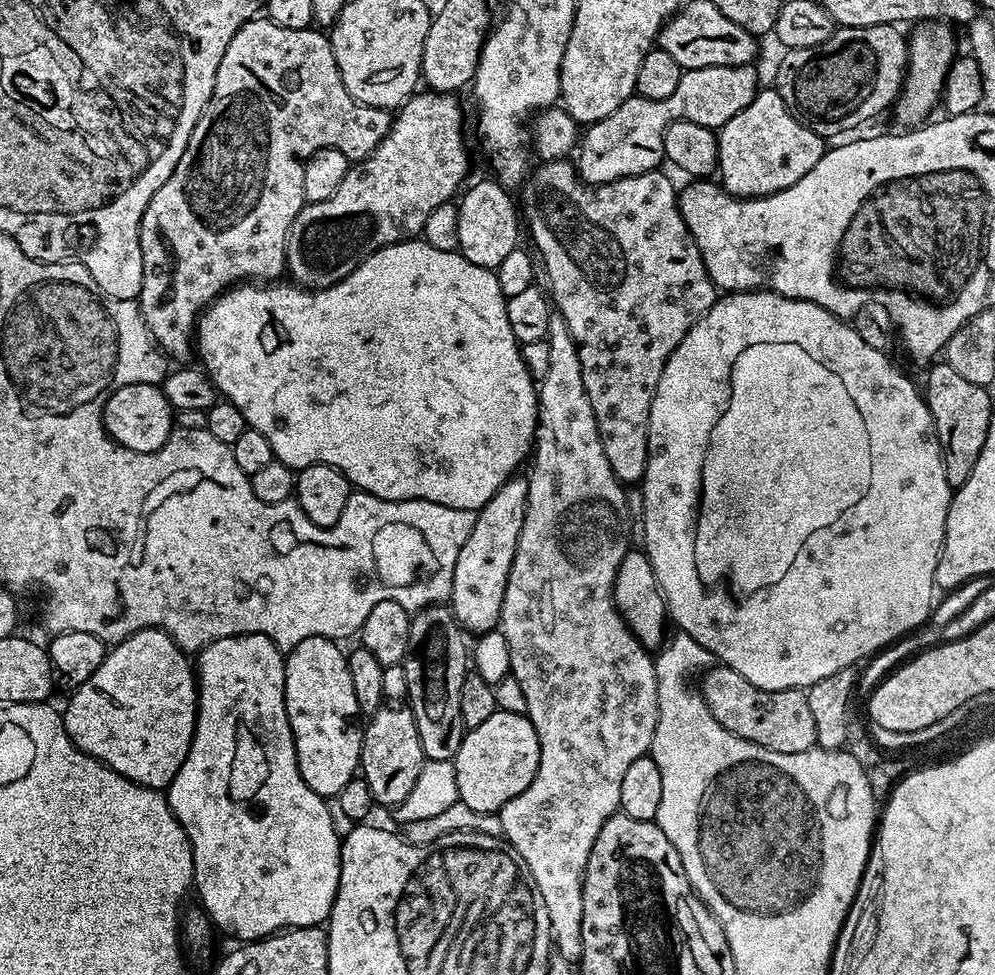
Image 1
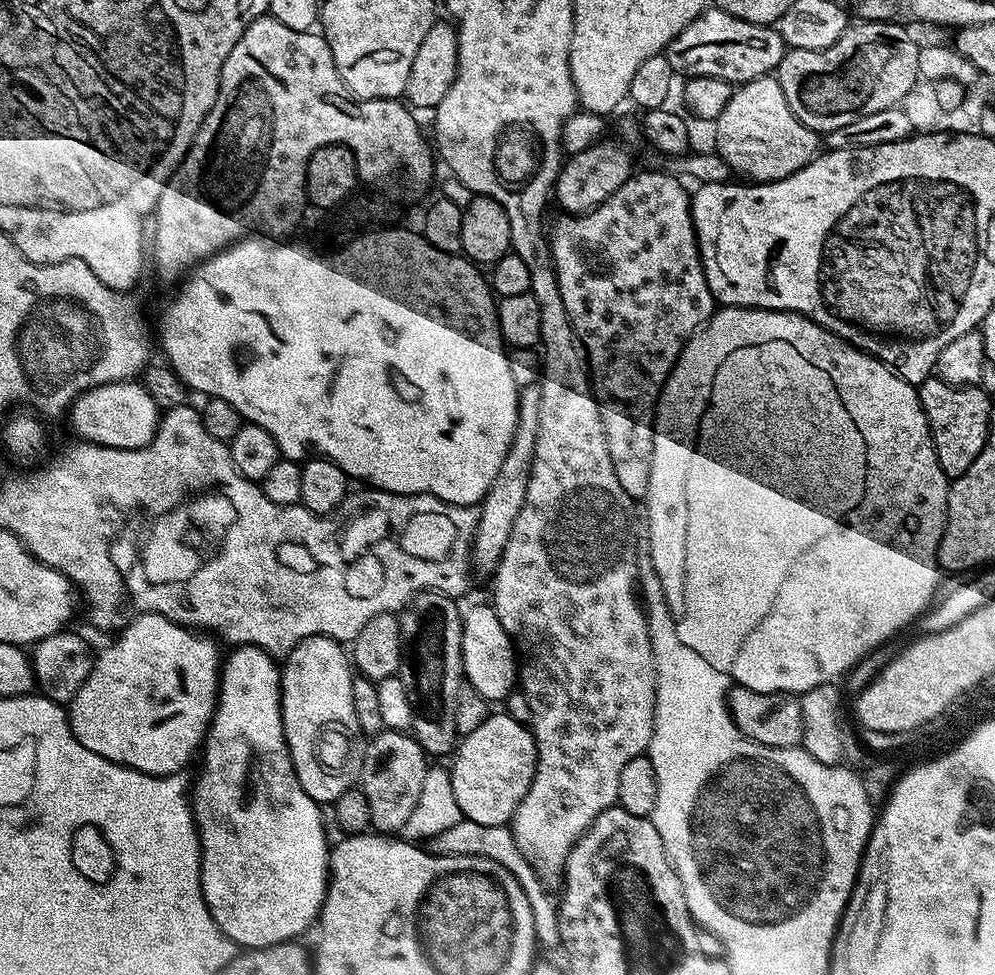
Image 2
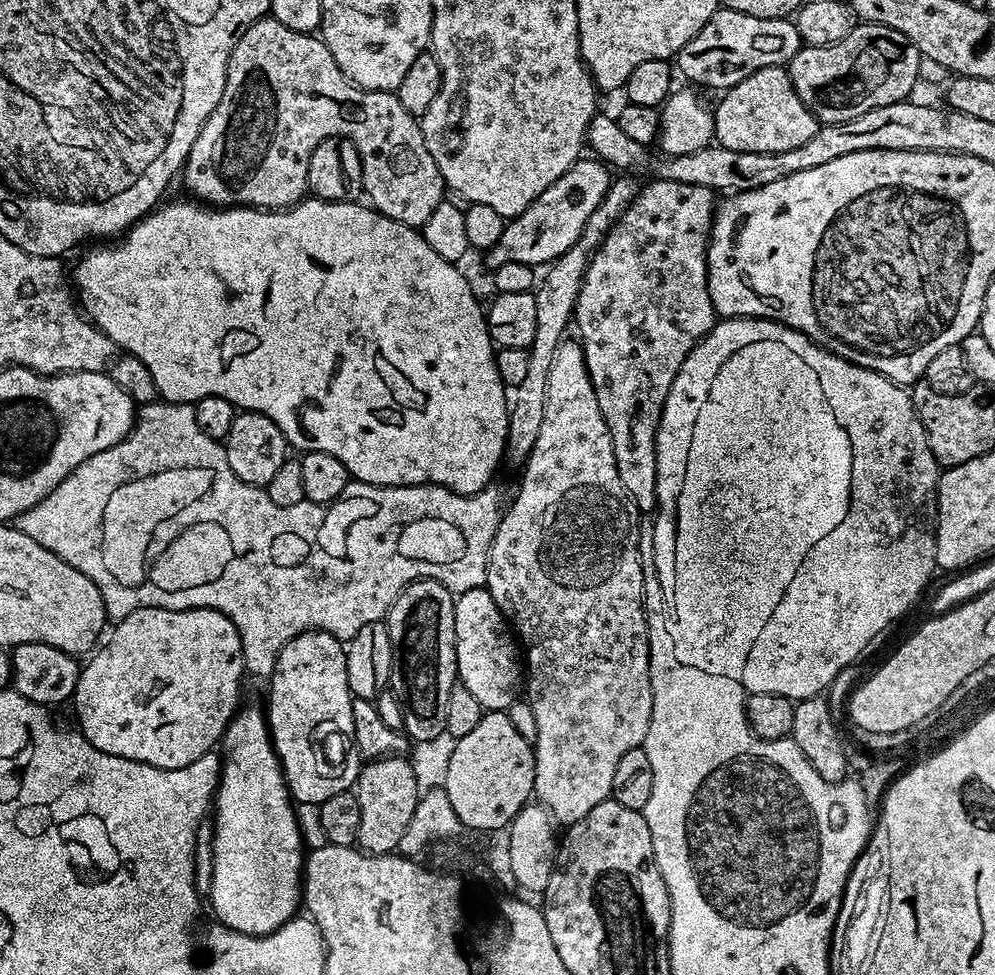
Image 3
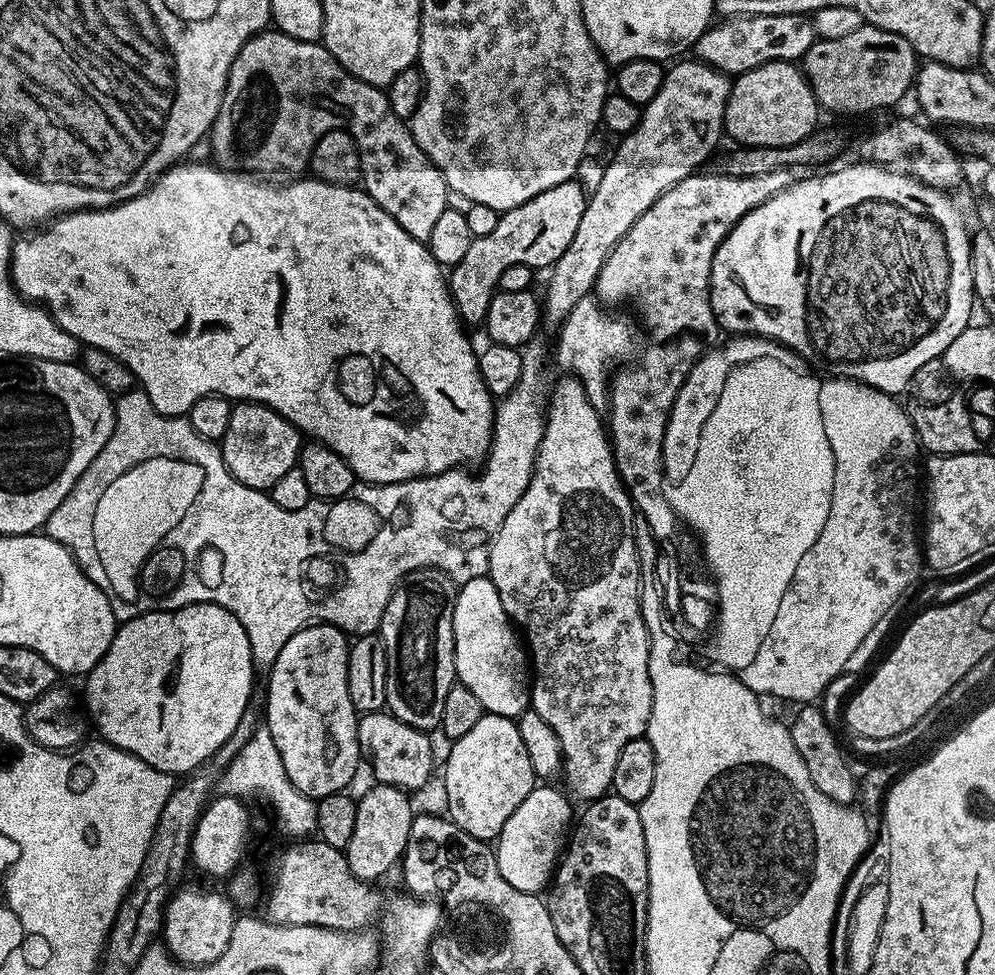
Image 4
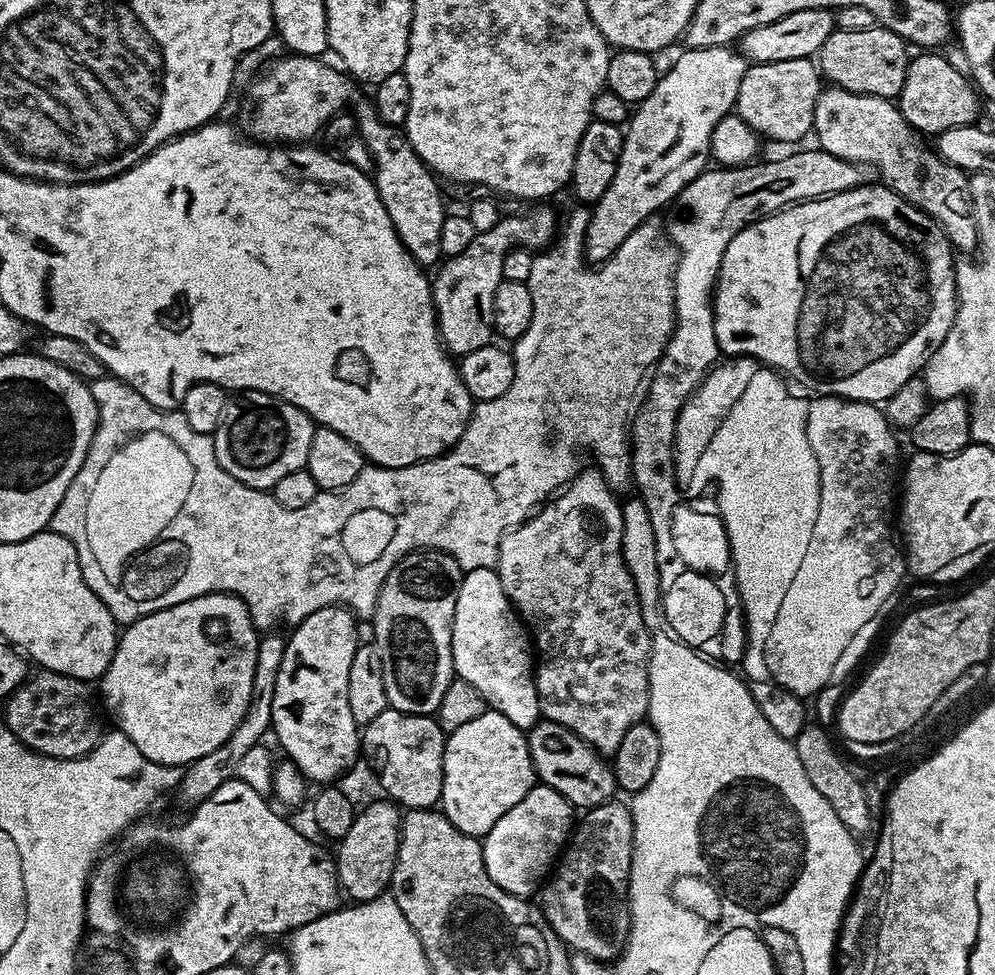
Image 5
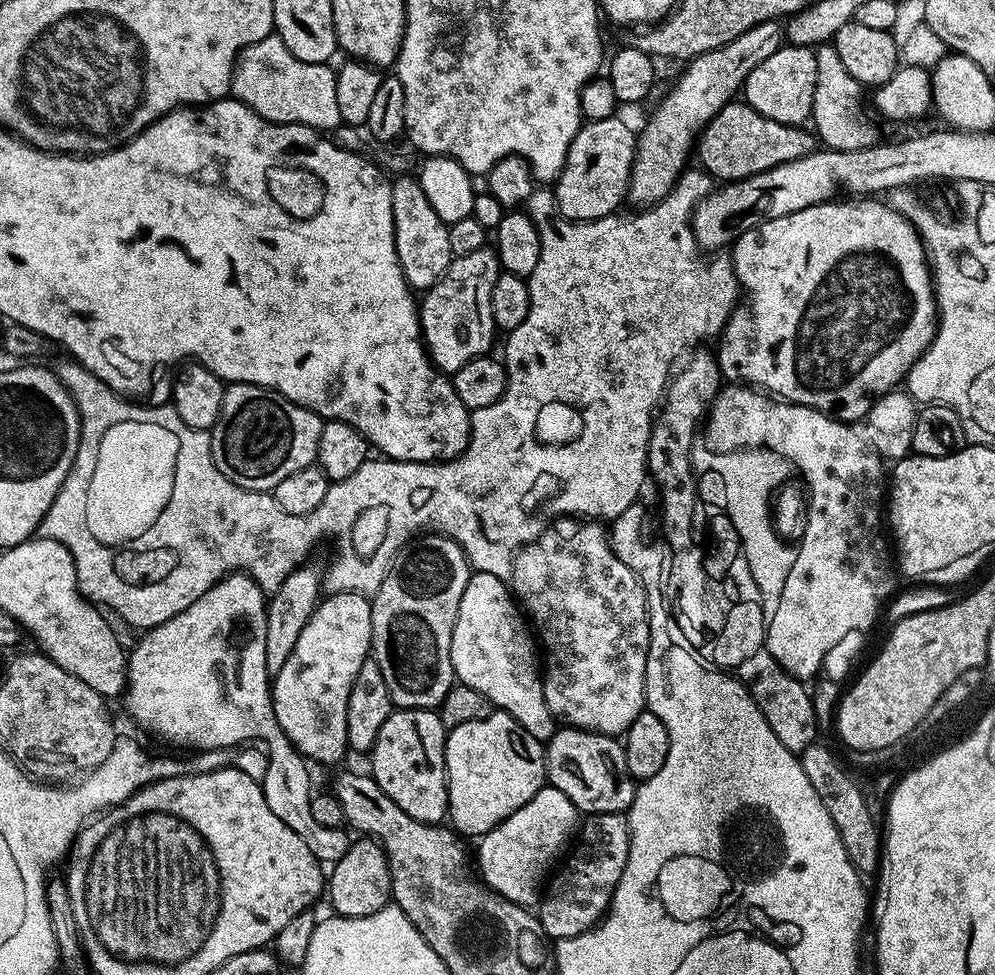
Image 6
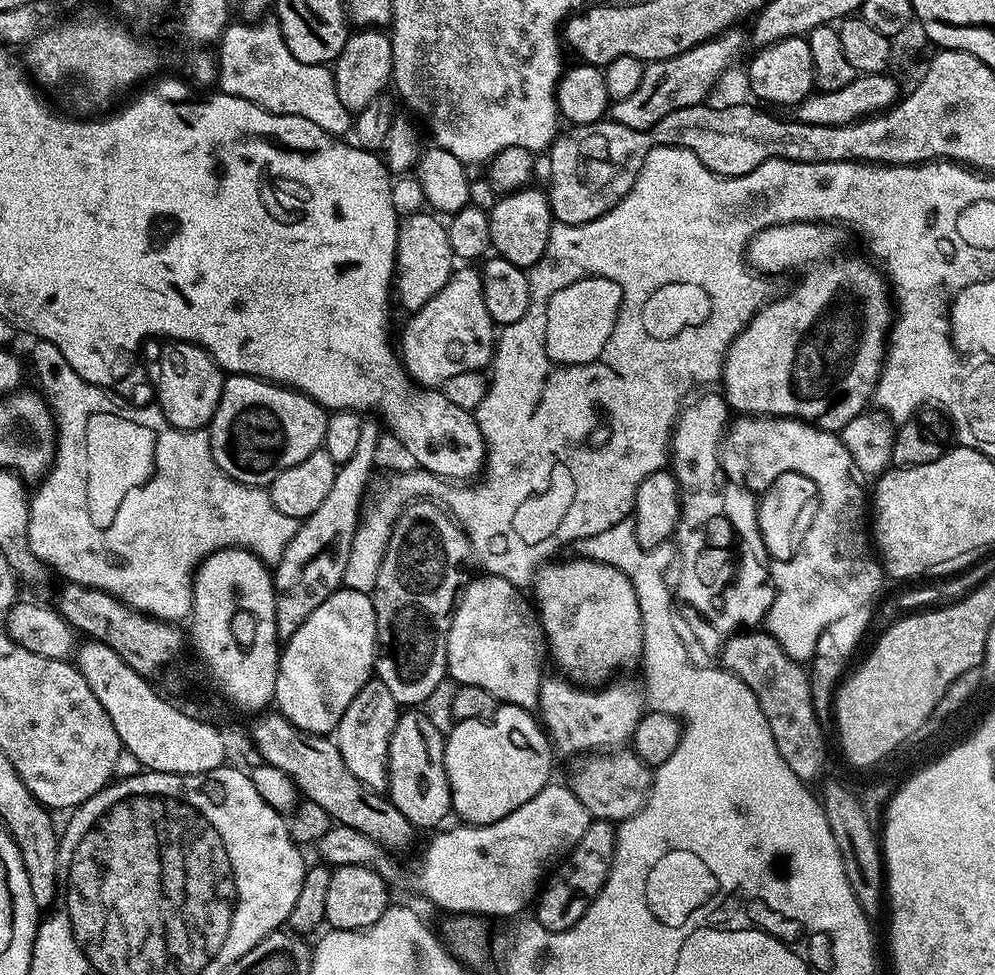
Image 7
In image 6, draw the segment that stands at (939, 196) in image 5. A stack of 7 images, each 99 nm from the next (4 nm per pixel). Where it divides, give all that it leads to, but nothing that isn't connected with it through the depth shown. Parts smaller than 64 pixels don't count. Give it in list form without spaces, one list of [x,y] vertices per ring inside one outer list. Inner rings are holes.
[[[829,42],[819,45],[815,49],[815,53],[814,106],[812,107],[810,124],[819,143],[825,149],[833,152],[866,150],[870,146],[881,143],[882,136],[876,129],[875,122],[864,113],[864,104],[866,108],[865,89],[848,73],[842,58],[838,58],[835,43]]]

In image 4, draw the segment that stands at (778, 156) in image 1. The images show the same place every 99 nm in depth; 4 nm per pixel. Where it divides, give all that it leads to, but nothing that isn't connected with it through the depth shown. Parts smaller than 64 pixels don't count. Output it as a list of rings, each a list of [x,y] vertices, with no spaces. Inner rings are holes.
[[[771,60],[748,72],[739,73],[732,80],[732,89],[724,111],[724,132],[736,139],[740,146],[757,148],[758,146],[790,146],[805,140],[817,131],[816,119],[822,116],[822,109],[816,103],[816,95],[808,84],[803,71],[791,60]]]

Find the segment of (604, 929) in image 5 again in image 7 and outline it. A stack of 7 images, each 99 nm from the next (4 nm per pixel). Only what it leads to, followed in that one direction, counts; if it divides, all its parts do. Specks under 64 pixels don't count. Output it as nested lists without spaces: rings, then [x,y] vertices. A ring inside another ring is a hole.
[[[593,819],[586,834],[582,834],[580,841],[559,861],[555,871],[543,881],[534,904],[536,923],[551,932],[572,928],[574,922],[578,922],[592,906],[592,899],[600,893],[604,883],[607,883],[612,855],[615,852],[616,828],[607,820]]]

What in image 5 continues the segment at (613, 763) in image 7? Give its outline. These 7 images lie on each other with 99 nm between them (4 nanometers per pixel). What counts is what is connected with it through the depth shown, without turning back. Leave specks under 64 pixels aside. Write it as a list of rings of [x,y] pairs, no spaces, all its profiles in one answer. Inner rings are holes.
[[[541,718],[533,728],[527,729],[526,735],[539,783],[558,790],[558,794],[562,794],[562,798],[566,798],[573,809],[596,808],[617,795],[611,763],[585,740],[578,738],[578,734],[566,730],[566,726]]]

